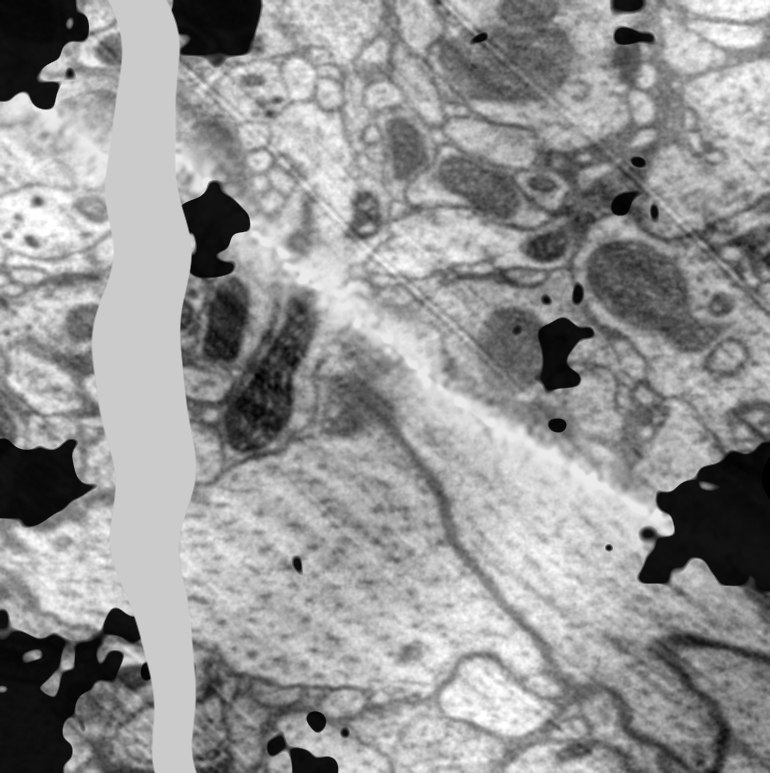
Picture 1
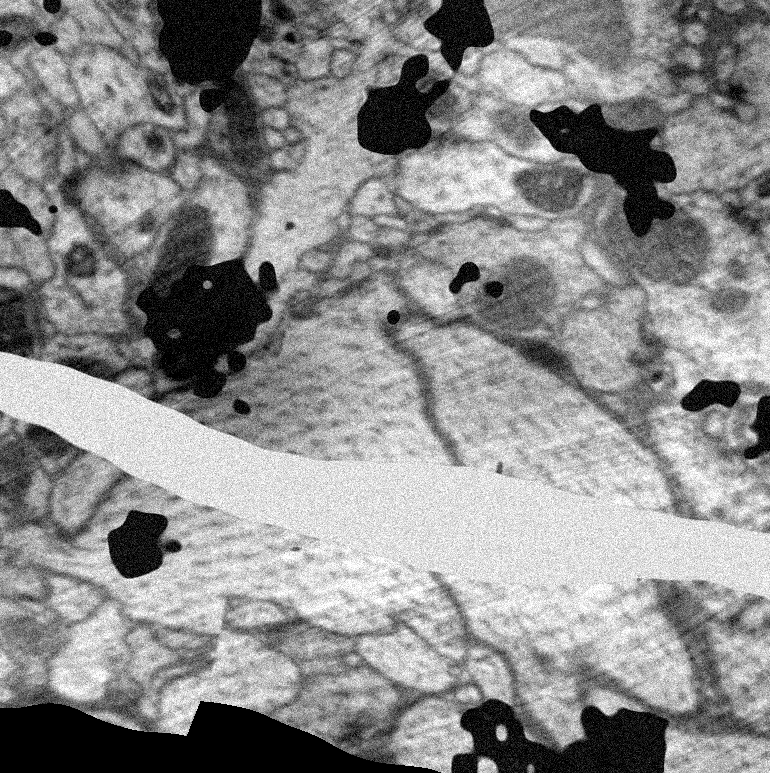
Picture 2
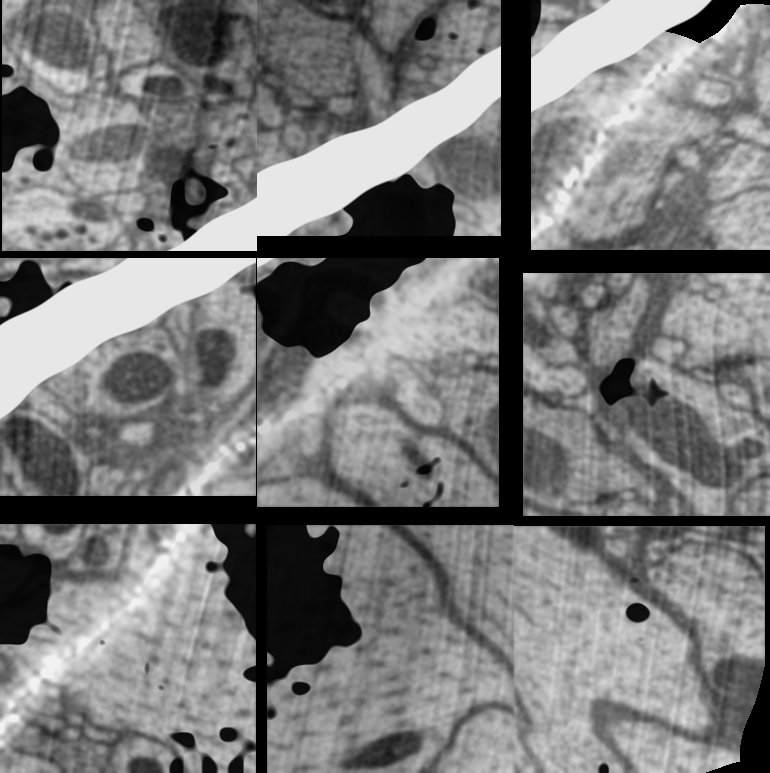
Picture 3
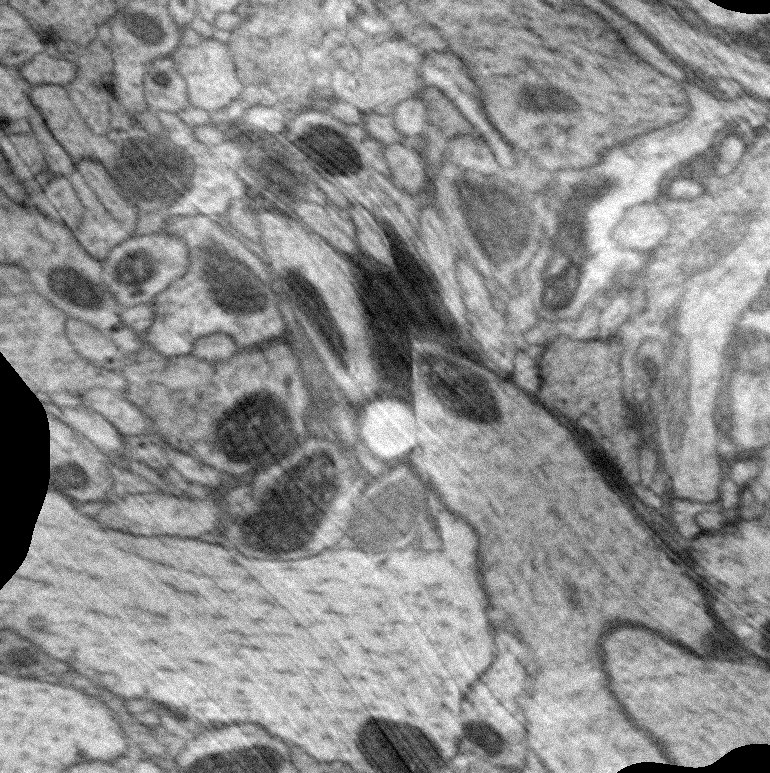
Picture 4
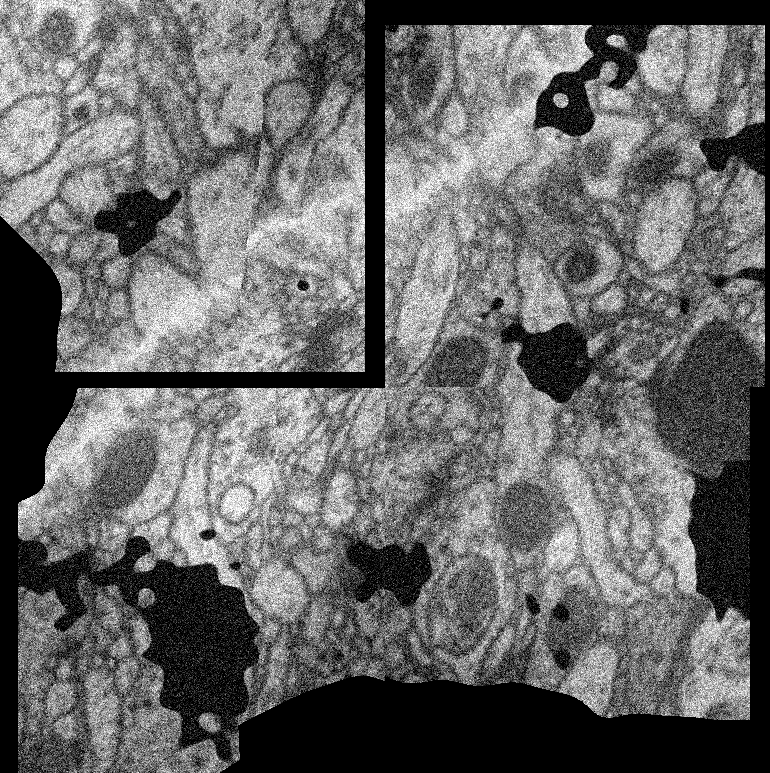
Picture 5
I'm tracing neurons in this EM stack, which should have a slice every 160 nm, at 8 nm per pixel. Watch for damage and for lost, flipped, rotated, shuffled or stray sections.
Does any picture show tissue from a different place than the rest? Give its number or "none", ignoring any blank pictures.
5

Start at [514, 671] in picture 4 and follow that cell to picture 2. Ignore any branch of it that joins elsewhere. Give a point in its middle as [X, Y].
[406, 659]

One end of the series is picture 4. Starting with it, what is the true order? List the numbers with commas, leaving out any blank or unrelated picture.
4, 3, 1, 2

